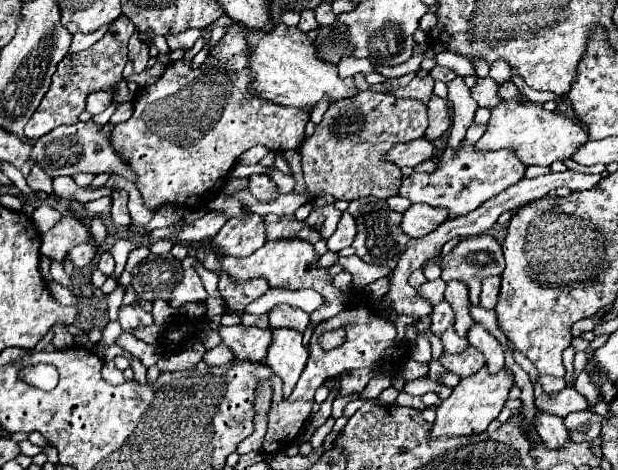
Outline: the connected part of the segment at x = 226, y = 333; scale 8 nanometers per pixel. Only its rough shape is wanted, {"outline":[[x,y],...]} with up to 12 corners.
{"outline":[[219,327],[235,359],[263,361],[269,327]]}

